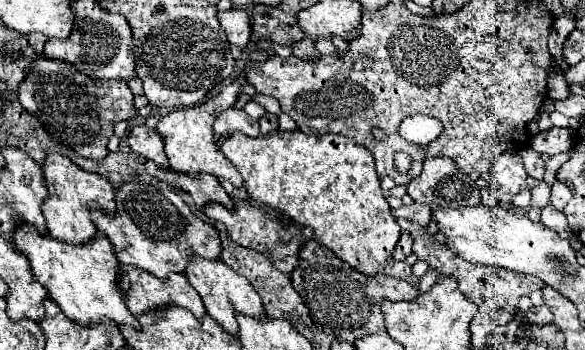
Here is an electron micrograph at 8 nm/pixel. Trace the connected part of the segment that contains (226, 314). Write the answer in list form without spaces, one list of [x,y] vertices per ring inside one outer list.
[[[192,256],[190,262],[186,264],[184,270],[188,282],[196,288],[196,292],[200,294],[206,310],[210,316],[214,316],[216,322],[222,324],[222,328],[230,334],[238,334],[238,322],[236,322],[236,312],[242,312],[246,316],[256,316],[262,318],[264,310],[262,310],[262,300],[258,298],[258,294],[252,290],[250,282],[246,278],[242,278],[240,274],[236,274],[234,270],[230,270],[230,266],[226,266],[220,260],[206,260],[206,258],[196,258]]]

